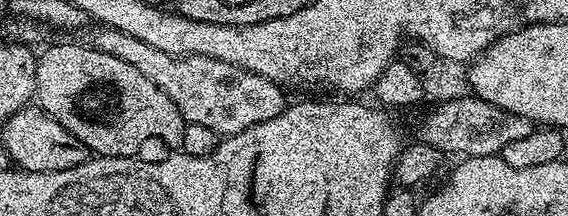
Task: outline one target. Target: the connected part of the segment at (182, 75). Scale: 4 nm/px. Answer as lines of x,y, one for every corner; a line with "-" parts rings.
98,25
93,29
97,30
84,31
87,45
92,50
107,52
107,56
115,56
115,60
123,60
123,64
131,64
131,68
139,68
151,84
167,92
188,124
203,124
219,136
228,136
255,124
263,124
263,120
275,120
275,116
285,110
286,91
277,83
244,70
242,66
227,64
211,56
174,56
171,52
159,52
159,48
151,48
151,44
143,44
143,40
127,36
127,32
119,32
119,28

